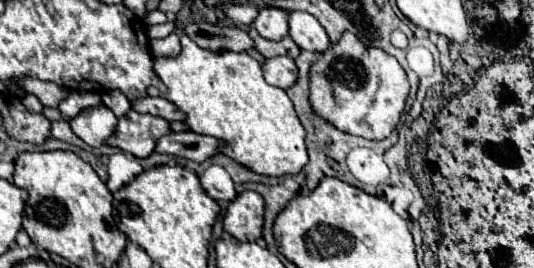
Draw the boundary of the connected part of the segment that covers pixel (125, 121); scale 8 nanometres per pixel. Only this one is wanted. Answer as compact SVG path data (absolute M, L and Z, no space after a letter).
M129 109L123 117L119 117L115 133L107 139L107 145L119 147L135 157L149 157L163 131L171 131L165 119Z

